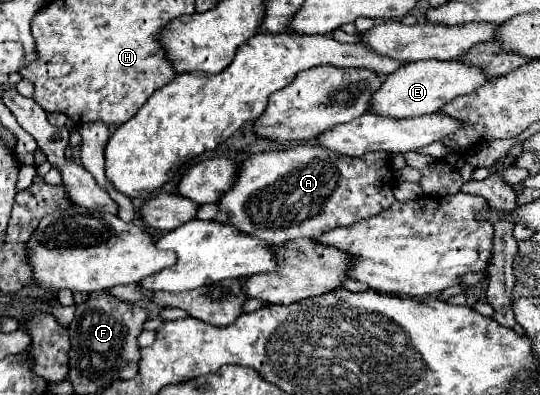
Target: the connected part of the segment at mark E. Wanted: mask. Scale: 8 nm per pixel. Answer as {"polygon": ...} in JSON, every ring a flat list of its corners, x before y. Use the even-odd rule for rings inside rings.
{"polygon":[[428,59,420,63,408,63,400,67,400,71,390,73,382,87,376,91,372,99,372,109,378,115,386,117,416,117,424,113,436,113,444,107,444,103,450,103,452,99,460,95,470,95,476,91,476,87,482,87,488,83,488,75,480,71,480,67,472,67,470,63,460,63,460,61,440,61,440,59]]}

